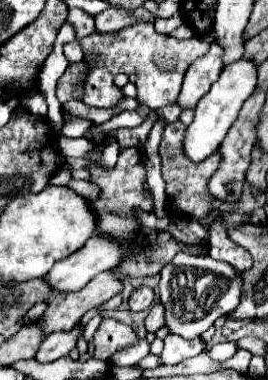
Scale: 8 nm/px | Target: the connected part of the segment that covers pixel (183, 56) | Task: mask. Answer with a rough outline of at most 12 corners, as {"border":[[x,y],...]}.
{"border":[[154,23],[108,35],[118,73],[136,75],[150,109],[176,103],[199,37],[162,35]]}

